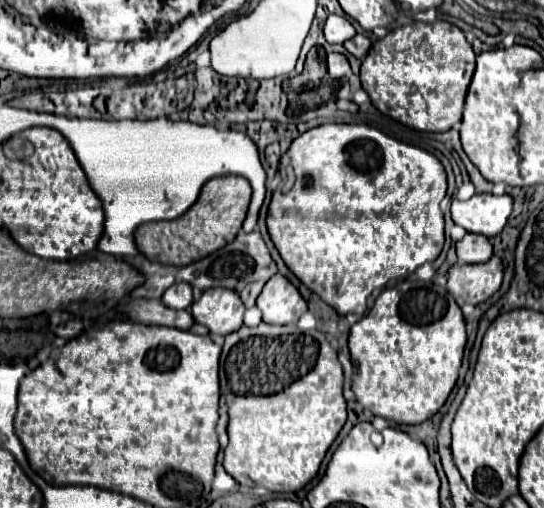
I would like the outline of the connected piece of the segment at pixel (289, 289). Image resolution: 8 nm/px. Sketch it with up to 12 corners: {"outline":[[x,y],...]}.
{"outline":[[281,273],[265,283],[263,321],[297,323],[307,303]]}

